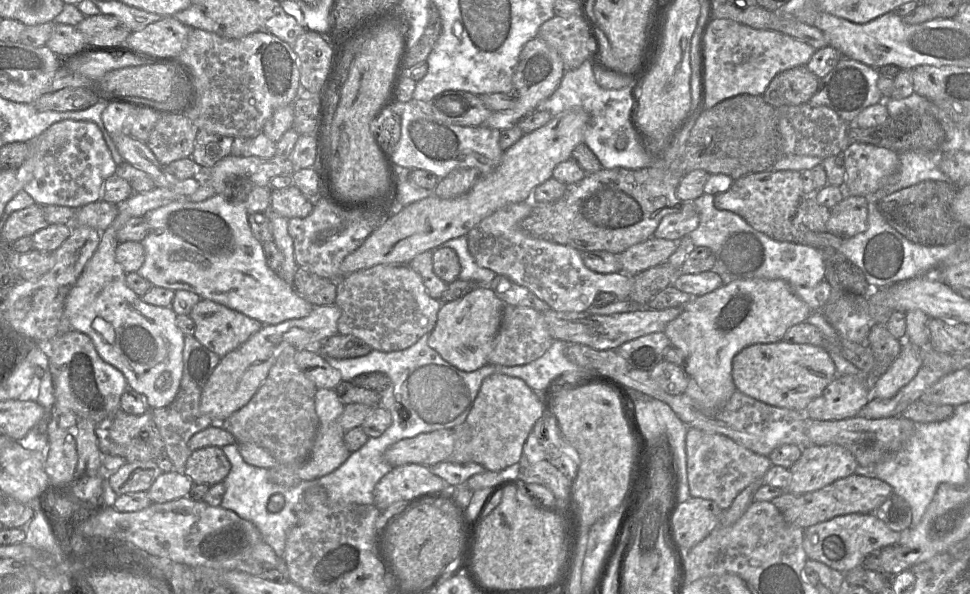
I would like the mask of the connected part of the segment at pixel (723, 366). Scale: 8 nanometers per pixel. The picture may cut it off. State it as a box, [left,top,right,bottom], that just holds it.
[664,279,813,405]

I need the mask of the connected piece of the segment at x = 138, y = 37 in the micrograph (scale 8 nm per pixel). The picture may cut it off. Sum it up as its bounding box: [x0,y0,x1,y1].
[117,16,195,59]

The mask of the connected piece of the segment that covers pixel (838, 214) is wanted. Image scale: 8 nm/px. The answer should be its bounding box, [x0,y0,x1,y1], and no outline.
[827,195,868,238]

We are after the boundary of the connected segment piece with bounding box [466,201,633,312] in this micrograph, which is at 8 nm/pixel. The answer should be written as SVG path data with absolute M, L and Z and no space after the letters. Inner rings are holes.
M522 201L502 208L483 219L466 235L469 252L480 267L528 288L556 311L586 311L600 292L613 292L617 300L628 299L633 276L623 272L594 272L585 266L579 250L524 235L520 222L530 214L533 205L531 201Z

